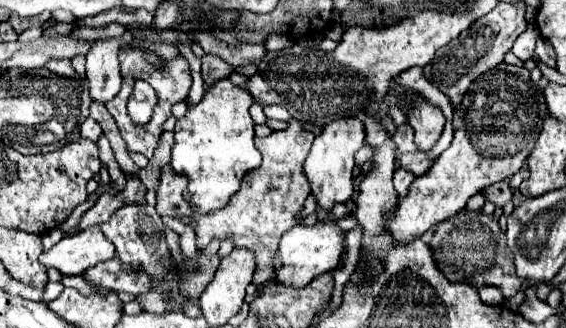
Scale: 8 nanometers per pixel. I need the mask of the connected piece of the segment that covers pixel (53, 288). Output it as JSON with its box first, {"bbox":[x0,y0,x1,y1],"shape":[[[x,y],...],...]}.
{"bbox":[43,282,64,304],"shape":[[[49,282],[45,288],[43,295],[43,303],[48,304],[55,300],[64,290],[64,286],[61,283]]]}

